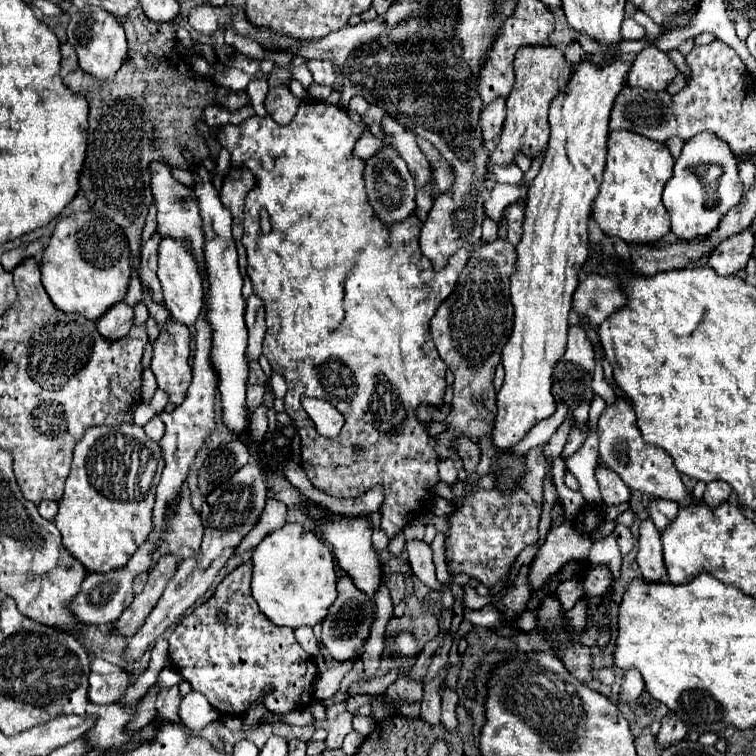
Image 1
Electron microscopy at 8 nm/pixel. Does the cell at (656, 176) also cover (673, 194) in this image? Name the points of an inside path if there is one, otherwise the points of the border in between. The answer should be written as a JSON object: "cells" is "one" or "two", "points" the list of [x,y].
{"cells":"two","points":[[670,231],[670,216],[667,212],[667,209],[663,206],[662,193],[664,187],[667,185],[667,182],[673,177],[676,159]]}

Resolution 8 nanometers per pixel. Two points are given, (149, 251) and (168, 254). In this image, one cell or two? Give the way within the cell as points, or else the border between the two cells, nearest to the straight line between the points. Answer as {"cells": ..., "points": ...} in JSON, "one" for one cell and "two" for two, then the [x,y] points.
{"cells":"two","points":[[162,236],[159,242],[159,249],[157,250],[158,270],[156,273],[162,286],[164,305]]}

